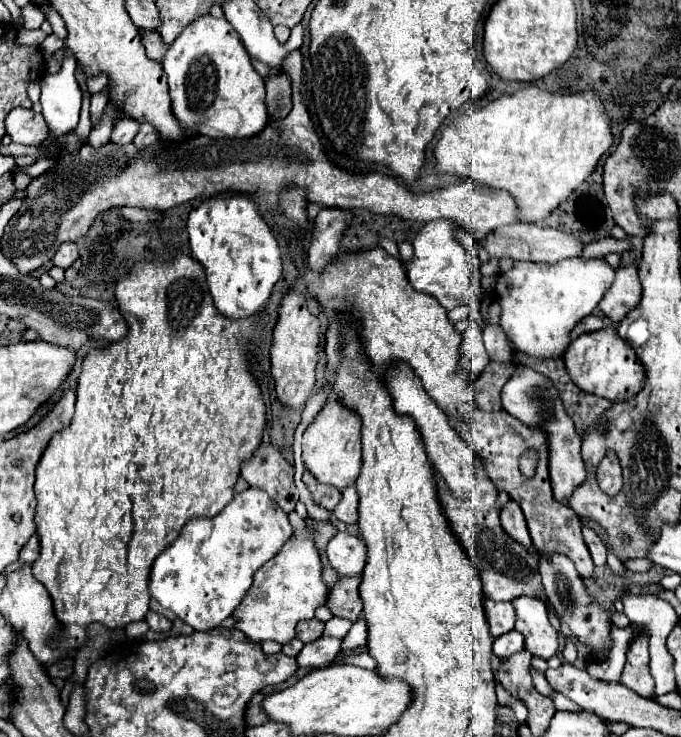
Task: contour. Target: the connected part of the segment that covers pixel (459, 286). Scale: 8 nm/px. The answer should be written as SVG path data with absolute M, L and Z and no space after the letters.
M434 219L426 223L418 235L414 237L414 259L408 261L408 279L414 289L428 293L438 299L438 303L446 309L454 309L456 305L470 305L472 312L477 312L475 321L481 317L479 314L480 301L474 297L470 287L470 267L468 267L468 255L462 241L456 237L456 231L460 229L458 223L452 219Z

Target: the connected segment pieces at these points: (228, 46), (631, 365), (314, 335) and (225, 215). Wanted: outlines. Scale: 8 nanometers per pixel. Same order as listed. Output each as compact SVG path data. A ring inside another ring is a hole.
M206 15L190 23L166 51L162 67L168 75L172 115L186 131L212 139L246 139L268 125L264 79L254 71L244 45L226 19Z
M604 327L602 331L592 331L590 335L580 335L574 339L564 353L564 365L576 387L586 393L602 395L608 401L634 397L644 383L642 365L638 363L634 349L624 339L618 339L616 329L612 327Z
M288 291L280 305L280 317L274 327L274 339L270 349L272 377L276 381L278 401L292 411L302 411L306 401L312 397L314 387L314 367L318 363L318 343L320 343L320 321L314 317L302 293Z
M230 195L230 197L210 197L206 201L200 201L200 205L192 207L186 221L186 231L190 235L190 251L196 261L200 261L206 269L208 277L208 289L212 293L214 305L218 311L226 313L232 319L250 317L258 311L262 311L264 303L268 301L272 287L282 275L282 257L278 241L272 235L272 229L264 221L264 217L258 213L256 203L248 195Z

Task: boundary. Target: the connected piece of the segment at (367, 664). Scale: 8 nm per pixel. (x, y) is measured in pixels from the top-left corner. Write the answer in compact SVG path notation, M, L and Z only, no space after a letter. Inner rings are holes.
M361 653L359 655L350 655L348 657L342 657L341 655L338 655L334 663L348 663L348 664L353 664L356 666L360 666L366 669L373 670L376 668L377 663L376 660L374 660L368 653Z

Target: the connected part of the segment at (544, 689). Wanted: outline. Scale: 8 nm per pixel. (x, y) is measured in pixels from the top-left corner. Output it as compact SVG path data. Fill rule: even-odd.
M530 669L530 675L532 675L532 679L534 679L534 687L542 693L542 695L546 695L546 697L550 697L552 693L554 693L554 689L546 683L546 679L544 679L544 673L538 673L536 669Z

